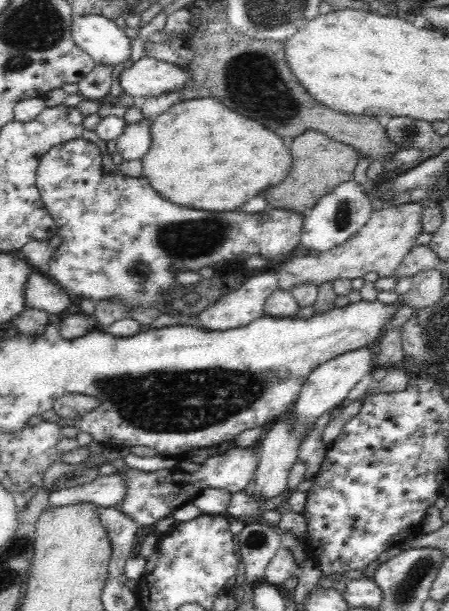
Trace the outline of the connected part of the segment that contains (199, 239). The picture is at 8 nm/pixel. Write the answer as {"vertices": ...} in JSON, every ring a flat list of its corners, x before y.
{"vertices":[[73,139,66,143,58,144,48,150,40,160,37,167,36,185,40,192,41,198,59,228,59,236,63,239,62,245,58,248,53,259,50,259,49,272,47,276,56,282,62,289,66,289,72,296,78,296,82,299,89,299,92,302,100,301,119,301,126,309,126,314,136,310,136,308,154,308,161,312,166,311,166,293,172,287,177,286,175,275,180,271,200,272,204,268,213,268,222,263,235,262,244,263,245,260,252,256,260,256,267,262,282,263,286,262,290,254,300,245,300,231,303,227,303,214,296,213,292,210,276,209,266,207,264,211,256,213,246,213,241,209,234,211,200,211,197,209,186,209,178,207,170,201,166,201,158,195,158,192,150,185,150,182,143,175,137,178,126,176,119,171,113,174,104,173,101,168,101,153,98,146,85,139]]}

